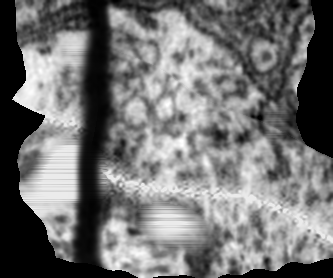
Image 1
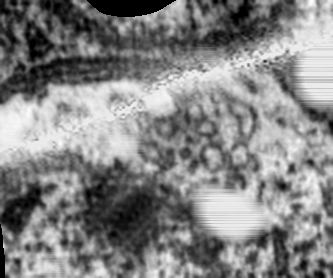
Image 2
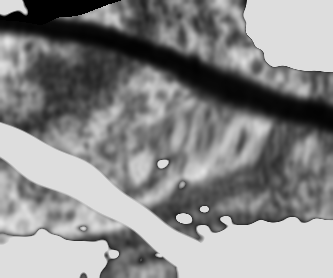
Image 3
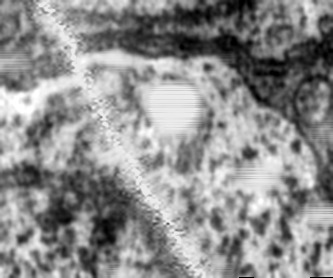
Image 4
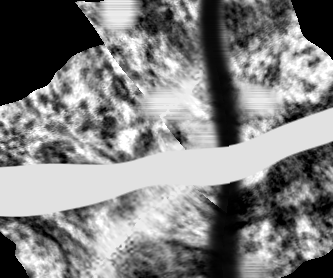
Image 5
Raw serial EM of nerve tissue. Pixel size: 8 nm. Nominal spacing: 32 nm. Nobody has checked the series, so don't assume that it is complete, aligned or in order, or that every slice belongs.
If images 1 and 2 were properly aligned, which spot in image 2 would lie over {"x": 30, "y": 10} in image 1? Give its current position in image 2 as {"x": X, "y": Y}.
{"x": 21, "y": 57}

